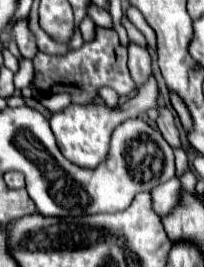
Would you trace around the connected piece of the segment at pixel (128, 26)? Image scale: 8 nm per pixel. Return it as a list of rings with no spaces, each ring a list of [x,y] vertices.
[[[123,16],[123,20],[121,20],[121,24],[123,24],[123,28],[127,30],[127,34],[129,34],[129,40],[131,42],[135,42],[135,44],[139,44],[139,46],[147,46],[147,42],[145,42],[145,36]]]

